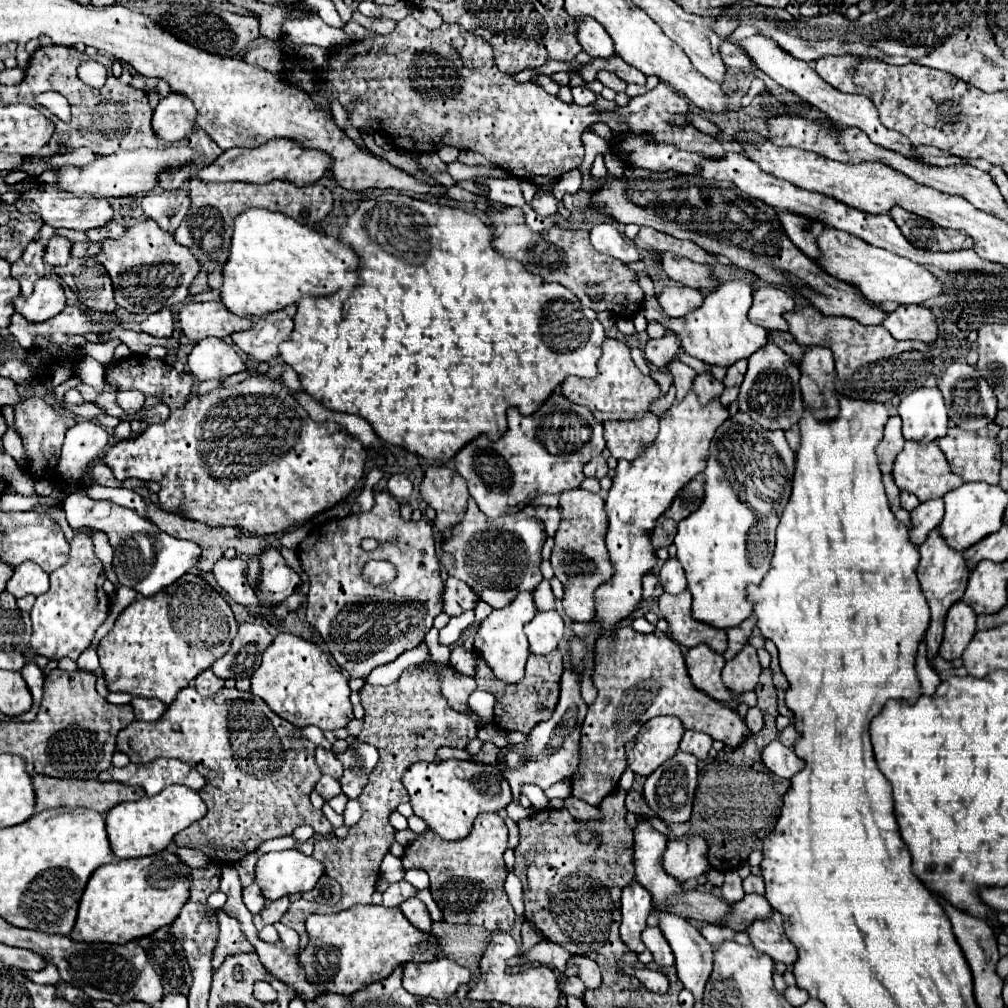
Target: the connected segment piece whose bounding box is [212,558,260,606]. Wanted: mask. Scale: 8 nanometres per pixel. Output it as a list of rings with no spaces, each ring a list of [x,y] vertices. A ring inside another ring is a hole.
[[[220,558],[220,562],[214,566],[212,574],[216,576],[216,582],[238,602],[244,606],[260,606],[256,592],[248,584],[246,578],[248,562],[242,558]]]

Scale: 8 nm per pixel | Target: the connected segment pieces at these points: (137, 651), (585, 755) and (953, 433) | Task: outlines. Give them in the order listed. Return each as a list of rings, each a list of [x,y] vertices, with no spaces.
[[[184,574],[178,582],[160,590],[154,598],[136,598],[116,620],[114,628],[102,638],[98,646],[100,666],[110,692],[128,692],[132,696],[158,698],[164,704],[172,704],[176,694],[190,686],[190,682],[206,668],[210,668],[218,658],[222,658],[238,630],[236,618],[222,598],[202,576]]]
[[[622,626],[612,634],[602,634],[596,640],[592,682],[598,696],[588,706],[582,724],[580,764],[572,776],[572,796],[592,806],[598,806],[606,796],[618,790],[620,774],[626,770],[624,744],[654,716],[678,716],[684,728],[706,732],[730,748],[738,748],[748,736],[748,726],[734,708],[706,696],[706,692],[692,684],[680,646],[668,636],[658,638],[656,634],[640,634],[630,626]]]
[[[990,422],[982,430],[974,430],[974,432],[952,426],[946,436],[936,440],[936,444],[944,452],[952,472],[962,476],[964,482],[982,480],[982,482],[988,482],[988,484],[998,484],[998,472],[1000,472],[1000,464],[1002,464],[1000,462],[1000,448],[1002,446],[998,442],[998,432],[1000,432],[1000,426],[996,422]]]

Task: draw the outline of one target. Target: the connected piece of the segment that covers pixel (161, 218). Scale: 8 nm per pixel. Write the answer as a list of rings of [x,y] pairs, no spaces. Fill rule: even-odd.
[[[156,190],[142,198],[142,210],[148,218],[154,218],[160,228],[174,232],[186,210],[190,208],[190,198],[184,190]]]

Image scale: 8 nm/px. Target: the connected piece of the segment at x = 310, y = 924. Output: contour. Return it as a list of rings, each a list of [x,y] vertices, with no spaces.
[[[356,904],[348,910],[336,912],[336,914],[312,914],[306,920],[306,932],[310,936],[310,944],[306,950],[300,952],[300,964],[304,966],[306,978],[314,984],[318,984],[322,990],[336,992],[342,996],[350,996],[356,990],[362,988],[362,984],[372,984],[378,980],[388,978],[396,966],[406,962],[434,962],[440,954],[438,938],[434,934],[420,932],[414,924],[408,922],[408,918],[398,908],[386,908],[376,904]]]

